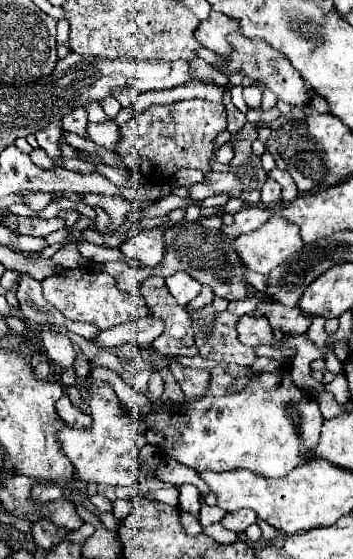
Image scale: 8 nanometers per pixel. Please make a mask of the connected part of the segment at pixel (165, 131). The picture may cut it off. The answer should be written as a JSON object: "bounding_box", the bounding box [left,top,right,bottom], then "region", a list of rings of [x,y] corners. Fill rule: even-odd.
{"bounding_box":[115,99,227,181],"region":[[[201,99],[178,101],[171,105],[153,105],[123,125],[123,139],[115,153],[123,159],[121,167],[139,171],[153,181],[169,181],[181,167],[193,167],[211,173],[211,155],[215,139],[227,129],[227,111]]]}

